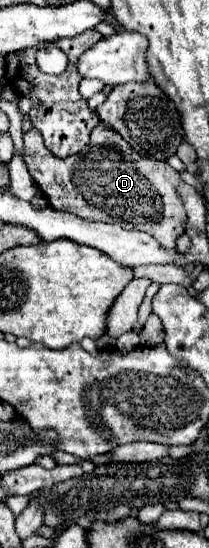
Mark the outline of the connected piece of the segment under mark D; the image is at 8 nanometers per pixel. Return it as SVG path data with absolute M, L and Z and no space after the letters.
M96 126L84 152L56 158L46 150L40 132L30 128L24 132L24 160L48 204L56 210L68 210L88 220L112 222L130 230L148 232L166 250L174 250L176 240L184 234L186 212L176 194L180 174L164 160L138 154L116 130Z

